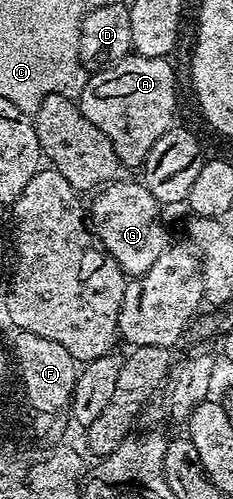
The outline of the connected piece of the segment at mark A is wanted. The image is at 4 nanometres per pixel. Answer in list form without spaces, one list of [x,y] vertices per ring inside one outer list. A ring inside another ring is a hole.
[[[129,55],[121,61],[105,64],[97,73],[89,76],[84,90],[80,92],[78,104],[82,115],[112,141],[114,155],[125,167],[143,166],[146,155],[150,155],[150,147],[158,143],[158,139],[166,130],[173,128],[172,116],[176,113],[176,73],[172,70],[171,60],[168,57],[137,57]]]

